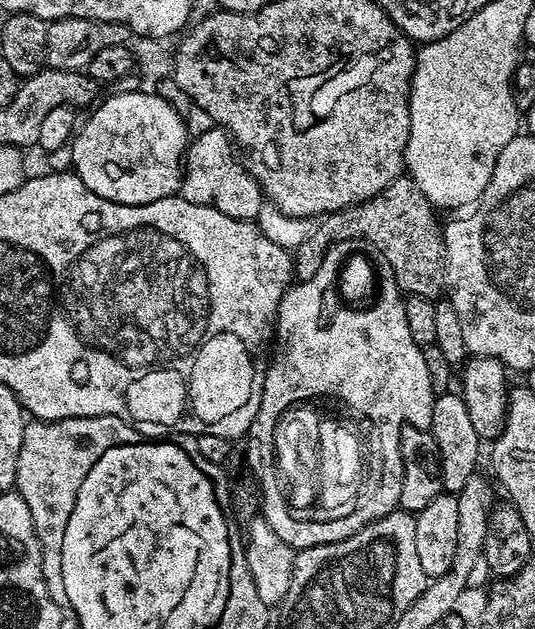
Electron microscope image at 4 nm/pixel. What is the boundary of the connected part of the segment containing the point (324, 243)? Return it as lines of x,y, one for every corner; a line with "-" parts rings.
402,177
391,181
391,185
375,193
375,197
358,203
356,207
324,216
314,226
311,237
307,237
307,241
292,252
293,274
298,280
308,279
317,272
317,264
325,256
325,251
335,243
365,238
376,254
387,257
387,265
391,265
391,273
395,273
397,286
406,296
418,295
436,300
437,294
447,287
445,237
442,224
437,224
436,214
438,212
433,204
427,201
412,179

